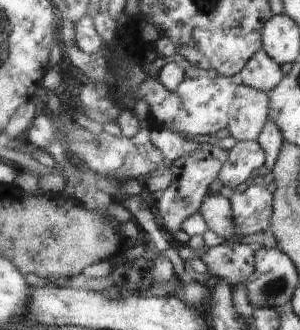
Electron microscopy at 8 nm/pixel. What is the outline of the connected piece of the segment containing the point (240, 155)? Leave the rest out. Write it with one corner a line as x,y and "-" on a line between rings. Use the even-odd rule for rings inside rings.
239,141
230,155
219,179
225,187
235,191
241,184
250,185
259,168
266,166
268,160
266,151
258,141

